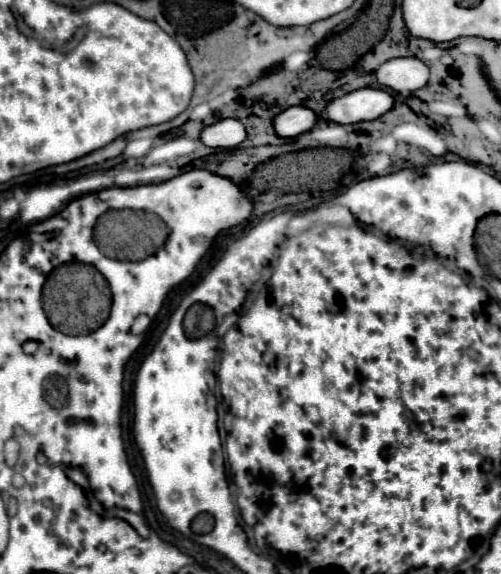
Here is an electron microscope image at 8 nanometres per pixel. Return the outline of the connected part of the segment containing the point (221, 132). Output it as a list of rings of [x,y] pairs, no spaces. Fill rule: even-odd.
[[[222,119],[222,121],[206,127],[202,131],[200,139],[208,147],[234,149],[246,139],[246,129],[238,119]]]

